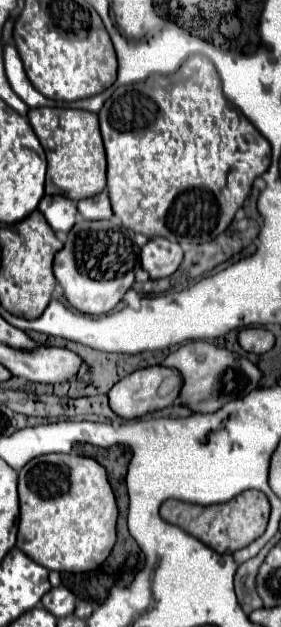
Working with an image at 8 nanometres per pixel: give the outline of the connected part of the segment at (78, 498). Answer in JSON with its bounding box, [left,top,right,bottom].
[16,454,118,572]

